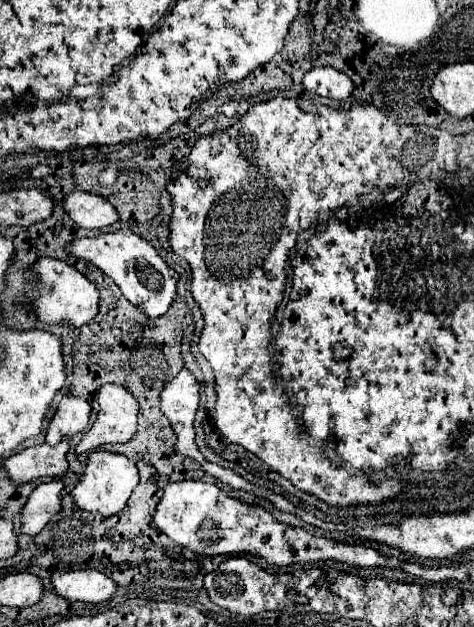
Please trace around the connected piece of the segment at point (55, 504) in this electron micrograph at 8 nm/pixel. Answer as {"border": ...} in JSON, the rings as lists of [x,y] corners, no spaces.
{"border":[[[55,478],[51,482],[43,482],[39,484],[31,496],[29,502],[25,504],[23,512],[21,512],[21,520],[23,526],[21,530],[25,534],[39,534],[41,528],[61,510],[61,492],[65,488],[63,478]]]}

